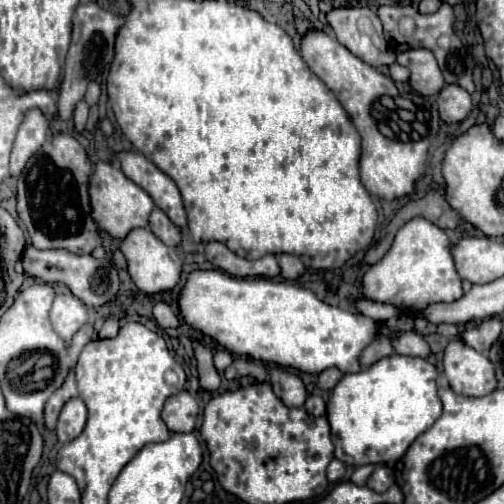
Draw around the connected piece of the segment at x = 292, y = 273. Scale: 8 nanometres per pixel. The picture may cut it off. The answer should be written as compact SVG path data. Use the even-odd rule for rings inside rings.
M282 254L280 256L280 268L282 268L282 278L284 280L298 280L306 272L304 262L300 262L300 258L296 258L292 254Z

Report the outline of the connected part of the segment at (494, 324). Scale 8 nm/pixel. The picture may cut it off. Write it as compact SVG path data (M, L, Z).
M488 318L488 320L482 320L478 328L464 330L460 334L460 340L478 350L490 350L492 342L496 342L500 332L502 332L502 322L498 318Z

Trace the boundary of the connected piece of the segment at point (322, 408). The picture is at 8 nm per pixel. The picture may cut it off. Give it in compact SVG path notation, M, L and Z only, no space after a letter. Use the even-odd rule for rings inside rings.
M310 396L304 404L304 408L312 414L312 416L324 416L326 414L326 404L320 396Z

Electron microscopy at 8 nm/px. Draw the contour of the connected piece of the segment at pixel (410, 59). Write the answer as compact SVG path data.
M404 50L396 56L396 62L410 70L408 84L422 96L434 96L442 90L444 78L436 64L436 58L430 50Z

